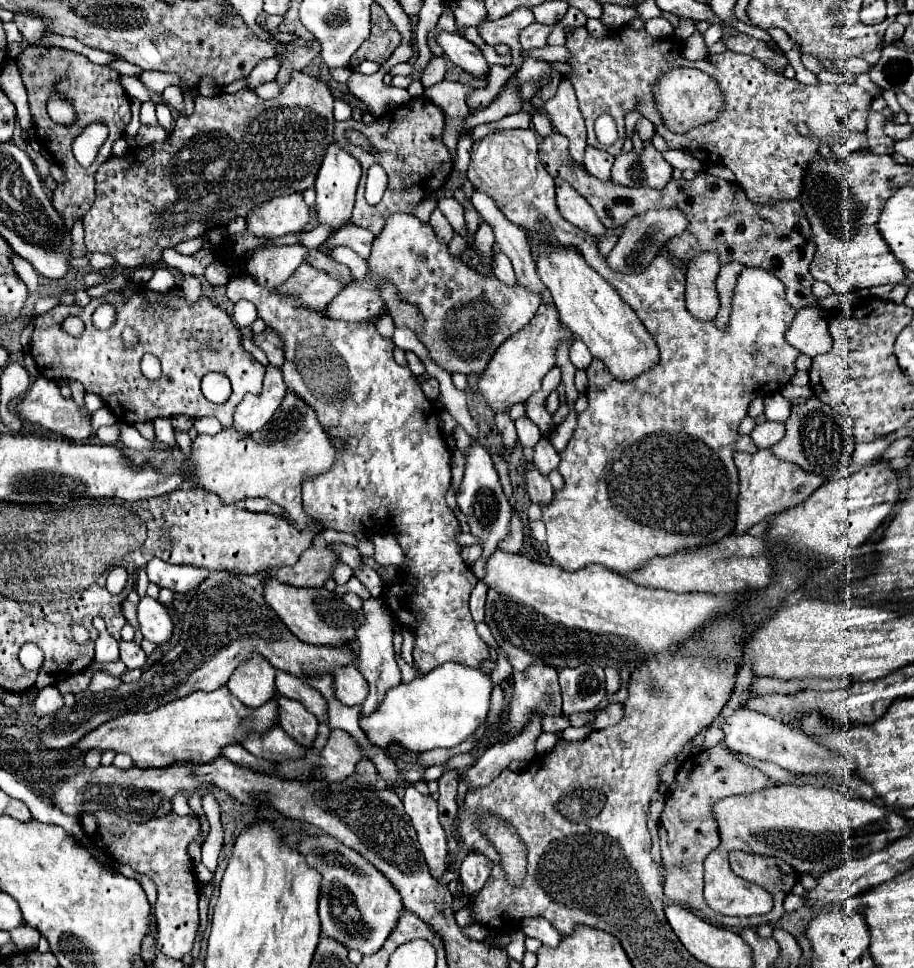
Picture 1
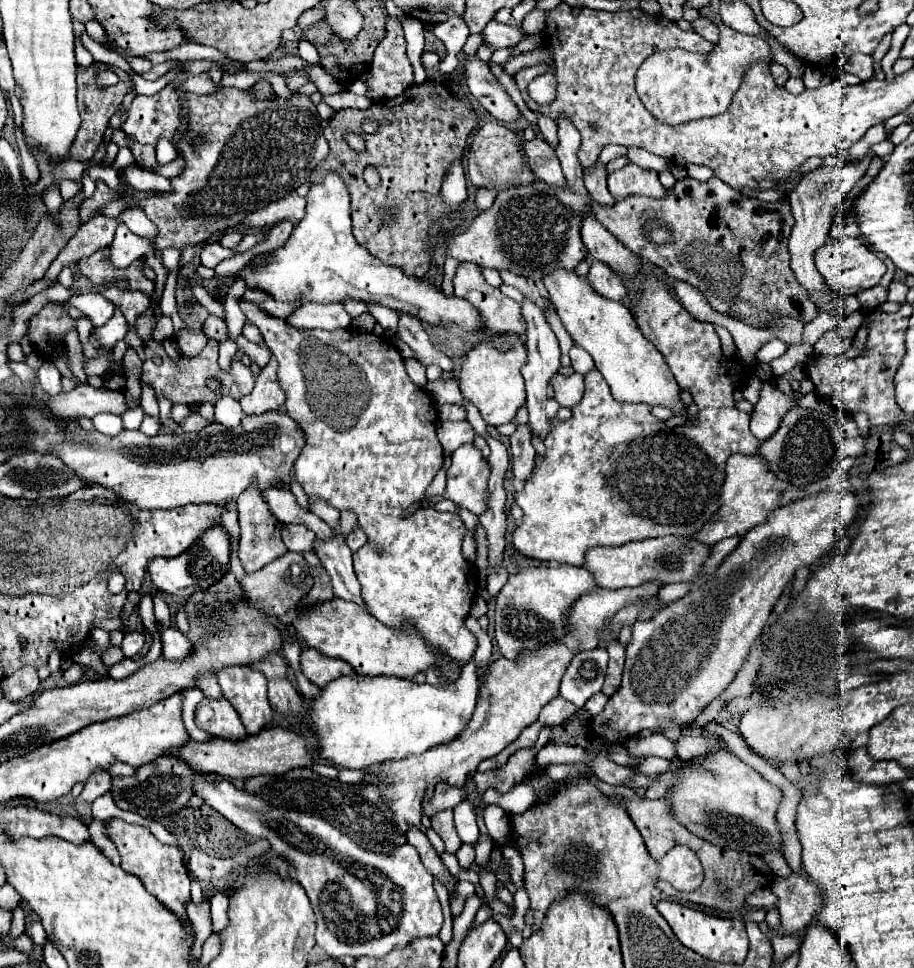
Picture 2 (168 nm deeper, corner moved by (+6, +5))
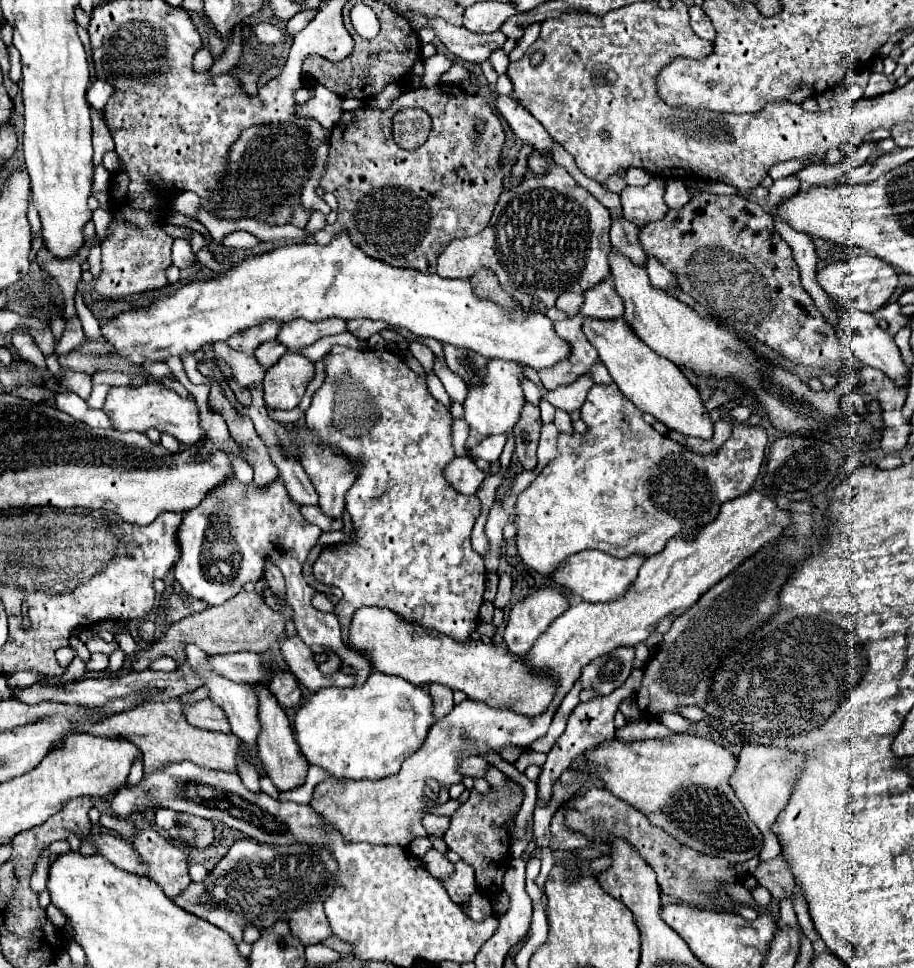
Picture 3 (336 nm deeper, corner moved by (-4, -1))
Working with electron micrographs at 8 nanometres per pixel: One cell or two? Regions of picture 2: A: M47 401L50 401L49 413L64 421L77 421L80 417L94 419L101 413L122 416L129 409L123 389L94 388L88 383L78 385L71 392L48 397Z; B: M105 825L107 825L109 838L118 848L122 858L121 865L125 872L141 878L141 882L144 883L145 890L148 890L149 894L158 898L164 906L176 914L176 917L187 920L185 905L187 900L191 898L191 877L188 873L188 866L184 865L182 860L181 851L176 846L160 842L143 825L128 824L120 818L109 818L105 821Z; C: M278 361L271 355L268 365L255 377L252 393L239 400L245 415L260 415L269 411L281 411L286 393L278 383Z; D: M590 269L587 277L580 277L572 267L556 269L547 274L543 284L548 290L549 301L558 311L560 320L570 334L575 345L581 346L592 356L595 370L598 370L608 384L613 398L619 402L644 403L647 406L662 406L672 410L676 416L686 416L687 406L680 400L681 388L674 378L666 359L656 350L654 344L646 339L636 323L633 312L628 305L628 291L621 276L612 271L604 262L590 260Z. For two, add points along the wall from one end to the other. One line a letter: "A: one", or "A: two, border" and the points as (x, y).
A: one
B: one
C: one
D: two, border (587, 277), (586, 279), (591, 287), (601, 295), (616, 301), (625, 302)

